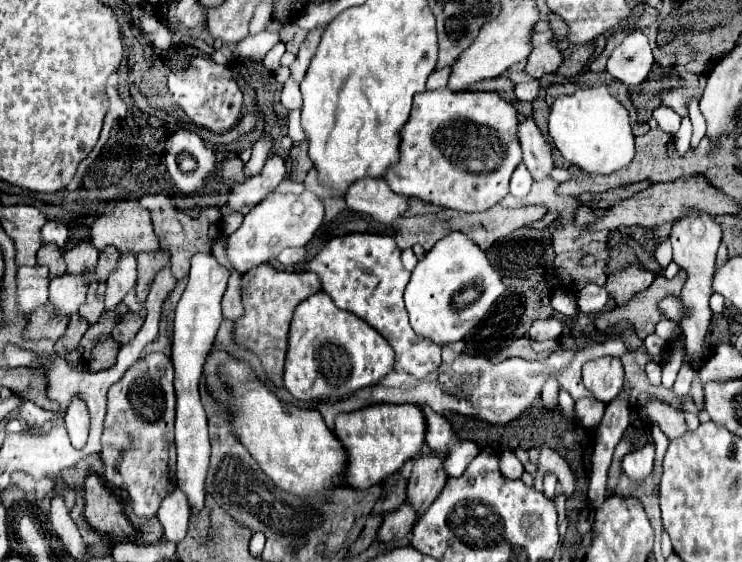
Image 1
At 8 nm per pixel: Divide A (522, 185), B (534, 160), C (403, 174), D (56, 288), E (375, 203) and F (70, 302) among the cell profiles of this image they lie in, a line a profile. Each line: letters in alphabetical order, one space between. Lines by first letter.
A
B
C
D F
E

